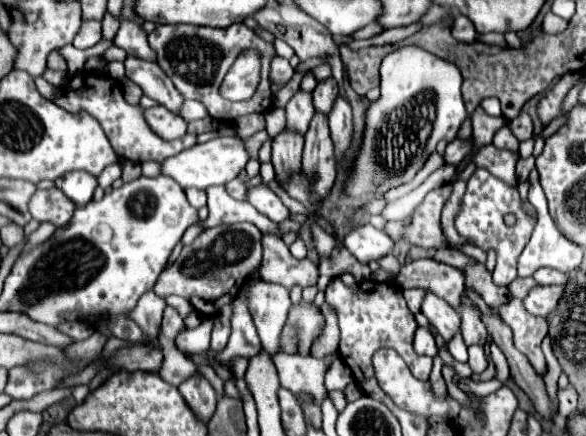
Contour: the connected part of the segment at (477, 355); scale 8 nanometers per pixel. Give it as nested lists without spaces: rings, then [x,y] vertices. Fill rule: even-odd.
[[[473,344],[469,346],[469,366],[473,370],[473,374],[481,374],[487,368],[487,356],[485,356],[485,348],[481,344]]]

